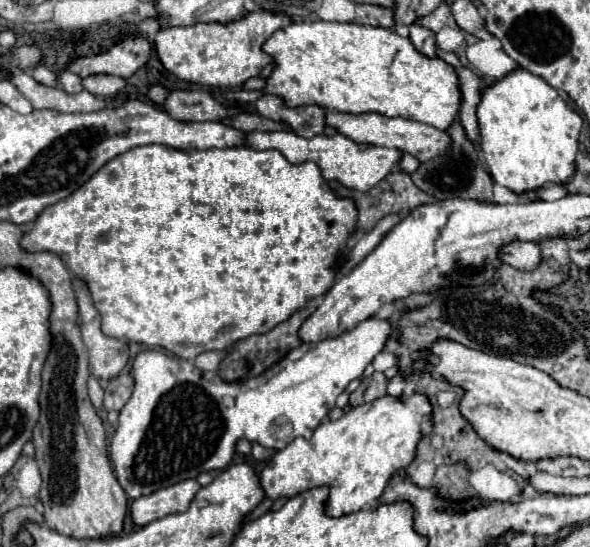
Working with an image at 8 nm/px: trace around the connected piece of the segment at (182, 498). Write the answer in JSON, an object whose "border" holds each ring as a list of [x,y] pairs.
{"border":[[[187,479],[177,485],[159,489],[143,499],[135,499],[131,505],[131,517],[137,525],[147,525],[171,513],[187,511],[195,493],[201,489],[197,479]]]}

